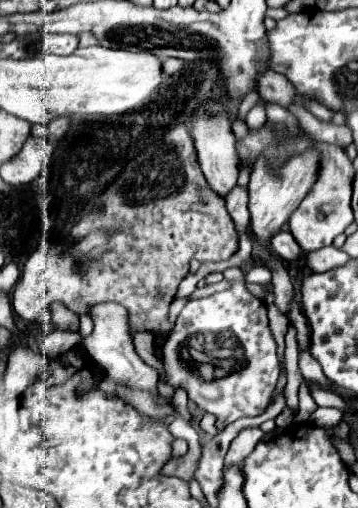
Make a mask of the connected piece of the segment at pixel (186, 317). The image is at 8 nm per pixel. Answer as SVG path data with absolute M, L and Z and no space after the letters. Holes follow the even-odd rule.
M225 269L223 277L231 283L227 291L221 291L217 295L197 299L197 301L187 301L183 311L177 317L175 327L167 335L163 347L161 347L161 359L163 359L163 379L167 385L173 389L183 387L187 389L189 399L203 411L211 413L217 417L215 427L223 431L229 423L241 417L257 417L265 411L265 407L271 403L273 389L277 385L277 355L275 355L275 341L269 331L267 323L267 305L263 305L261 299L253 297L243 279L241 269ZM199 331L213 331L213 333L223 333L223 331L233 331L237 343L243 347L243 357L235 361L235 369L229 371L221 379L205 381L187 361L181 359L179 355L179 345L189 337Z

